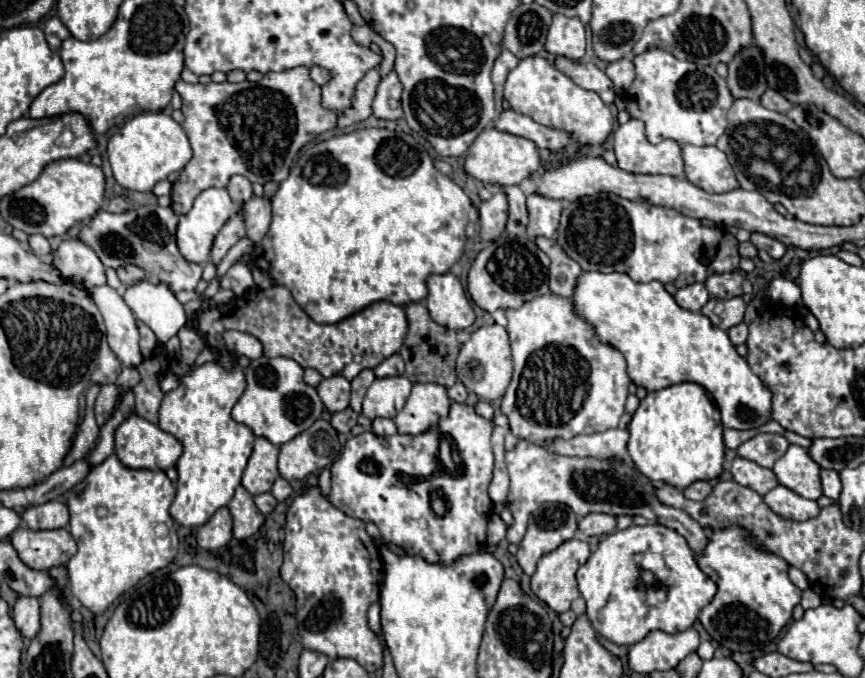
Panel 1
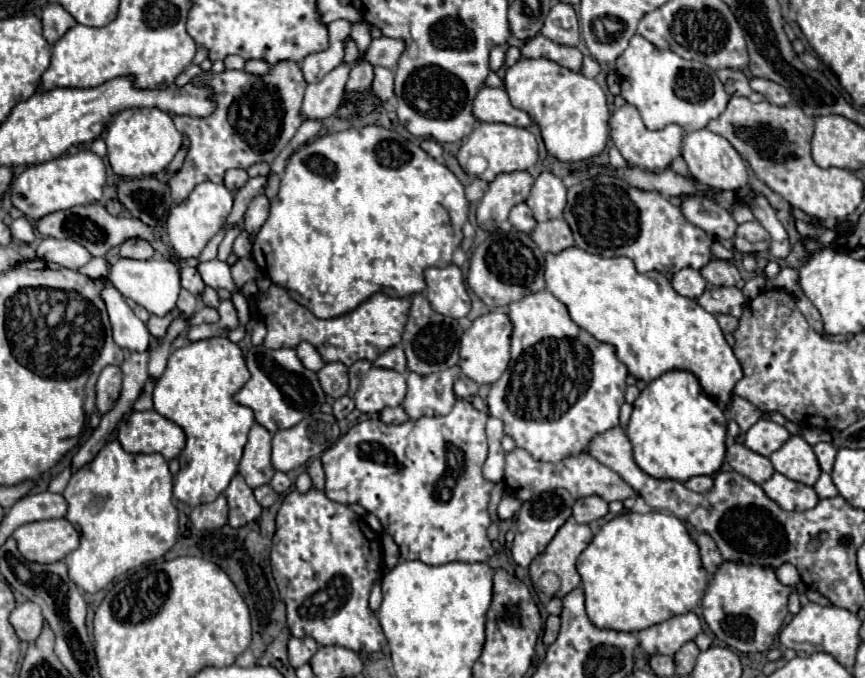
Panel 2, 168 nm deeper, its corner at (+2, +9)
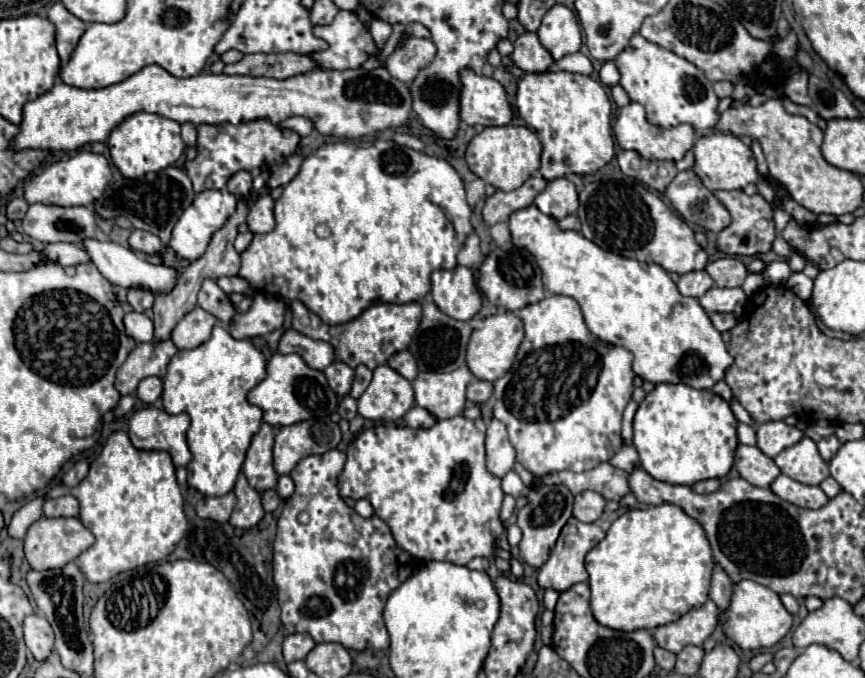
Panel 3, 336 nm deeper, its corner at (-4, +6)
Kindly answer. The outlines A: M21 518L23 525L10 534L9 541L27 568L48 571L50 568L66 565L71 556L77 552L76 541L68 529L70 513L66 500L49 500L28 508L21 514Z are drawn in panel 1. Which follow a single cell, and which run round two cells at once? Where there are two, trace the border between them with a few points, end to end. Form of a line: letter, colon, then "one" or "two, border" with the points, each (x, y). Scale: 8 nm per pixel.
A: two, border (23, 525), (32, 529), (67, 528)

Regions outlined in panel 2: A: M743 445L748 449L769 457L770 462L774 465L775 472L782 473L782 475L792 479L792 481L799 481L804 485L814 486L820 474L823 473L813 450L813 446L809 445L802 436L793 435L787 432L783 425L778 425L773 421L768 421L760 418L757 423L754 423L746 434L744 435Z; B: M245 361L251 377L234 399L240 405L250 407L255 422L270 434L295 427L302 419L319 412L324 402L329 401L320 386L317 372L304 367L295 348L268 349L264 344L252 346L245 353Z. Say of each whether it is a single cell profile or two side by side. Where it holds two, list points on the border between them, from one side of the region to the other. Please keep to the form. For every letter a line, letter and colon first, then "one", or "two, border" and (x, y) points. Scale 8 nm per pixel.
A: two, border (791, 434), (782, 446), (768, 456)
B: one

